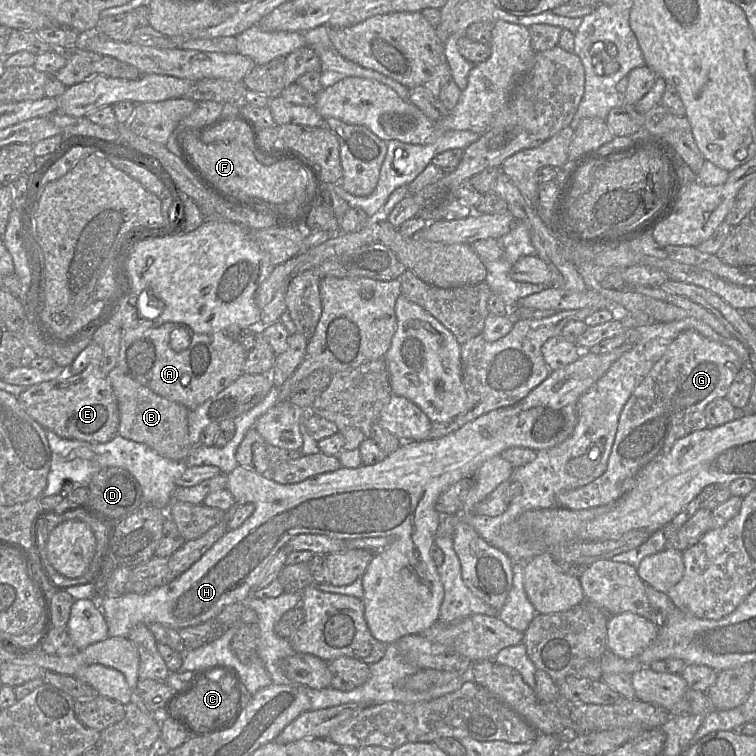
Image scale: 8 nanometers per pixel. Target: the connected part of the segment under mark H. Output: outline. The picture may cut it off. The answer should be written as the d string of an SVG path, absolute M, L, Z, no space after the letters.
M626 341L622 346L606 354L596 355L584 351L575 362L550 372L541 384L514 406L483 414L442 438L403 442L396 451L373 465L361 465L354 469L340 467L334 472L319 474L289 485L278 484L269 474L258 474L238 465L227 475L227 489L239 506L254 504L254 512L241 526L227 530L197 562L169 584L142 595L124 593L119 597L101 597L98 605L106 619L109 637L127 637L130 630L139 623L160 623L174 629L195 626L215 617L228 605L245 602L250 597L256 580L273 557L291 539L302 534L324 535L342 541L389 538L386 548L373 555L361 576L363 587L361 601L364 605L365 619L372 636L385 645L395 643L405 636L421 634L437 623L444 595L438 568L429 554L442 519L435 510L439 496L457 482L471 478L483 462L500 455L508 448L525 447L537 452L552 448L566 440L577 424L576 406L580 396L630 348L631 343Z

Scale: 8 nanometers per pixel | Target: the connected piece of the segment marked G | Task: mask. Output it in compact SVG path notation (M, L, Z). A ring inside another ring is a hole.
M694 330L683 331L669 345L664 355L654 364L625 404L619 417L606 471L586 486L562 492L557 499L558 507L586 510L617 501L633 487L638 472L645 465L668 453L677 440L708 428L704 416L706 406L715 399L726 397L735 376L742 367L742 360L730 347L707 339Z

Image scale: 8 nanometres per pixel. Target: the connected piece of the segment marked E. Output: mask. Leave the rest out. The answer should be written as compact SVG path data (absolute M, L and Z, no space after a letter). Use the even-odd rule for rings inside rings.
M89 364L81 373L67 378L56 378L27 387L17 399L31 418L61 438L105 443L118 434L117 399L99 364Z

